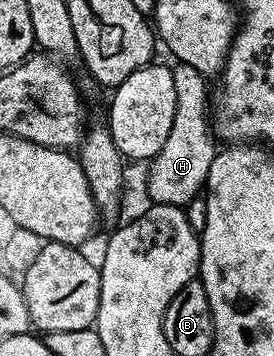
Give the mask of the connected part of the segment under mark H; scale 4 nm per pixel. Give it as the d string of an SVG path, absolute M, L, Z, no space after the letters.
M176 62L173 67L173 81L177 85L177 113L173 113L173 129L169 129L169 138L161 153L150 160L146 168L146 183L152 203L186 208L194 199L200 198L207 186L209 165L213 165L217 143L209 122L208 80L197 69L193 69L193 65Z

